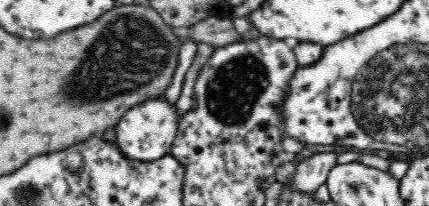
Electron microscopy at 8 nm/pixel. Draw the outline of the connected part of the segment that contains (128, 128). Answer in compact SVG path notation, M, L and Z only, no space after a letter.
M165 97L150 98L136 107L132 107L116 125L116 145L122 154L132 160L151 162L169 153L179 127L179 115L176 105L171 105Z

